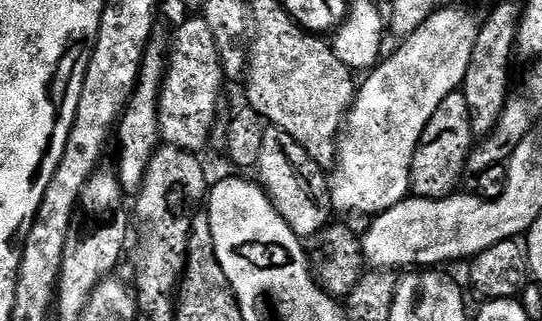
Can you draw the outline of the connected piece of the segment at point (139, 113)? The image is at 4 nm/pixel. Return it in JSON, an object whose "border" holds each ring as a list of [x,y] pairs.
{"border":[[[148,54],[143,60],[143,67],[139,71],[139,82],[135,84],[135,91],[131,94],[131,100],[127,102],[127,108],[117,123],[117,139],[119,135],[119,171],[117,170],[117,183],[130,193],[138,192],[143,183],[143,174],[147,171],[147,165],[154,157],[161,143],[159,131],[158,107],[159,92],[163,87],[165,74],[165,59],[162,55]]]}

